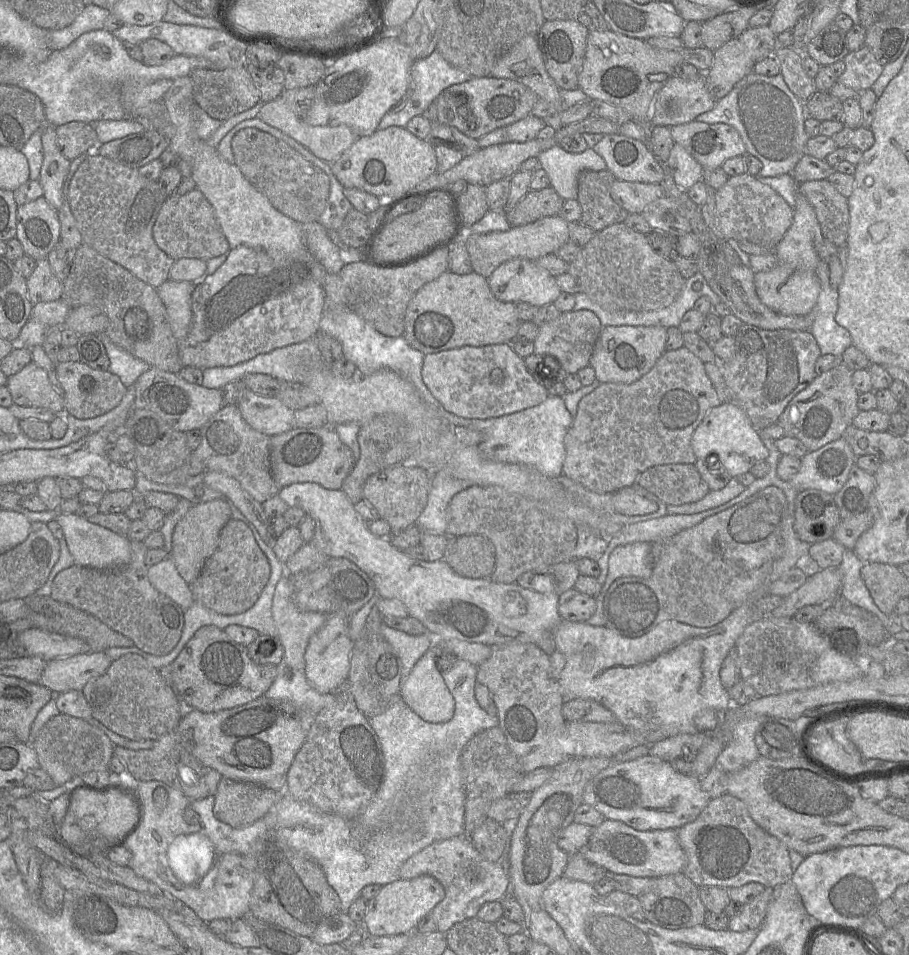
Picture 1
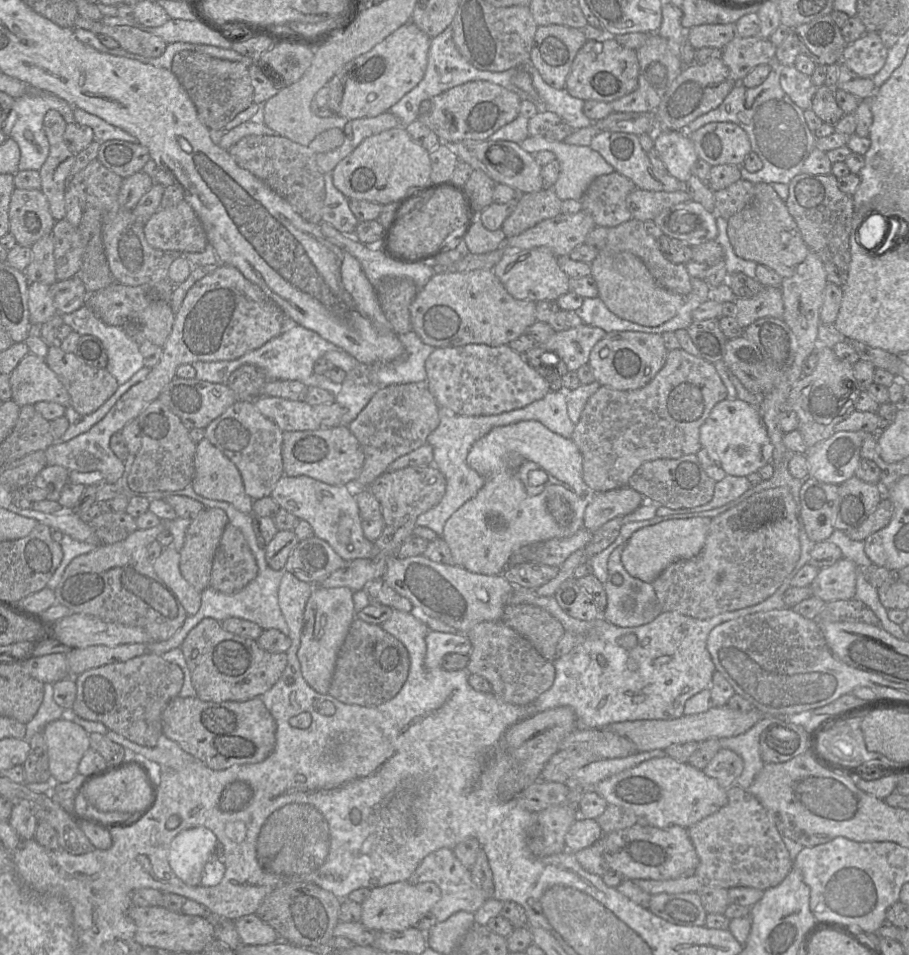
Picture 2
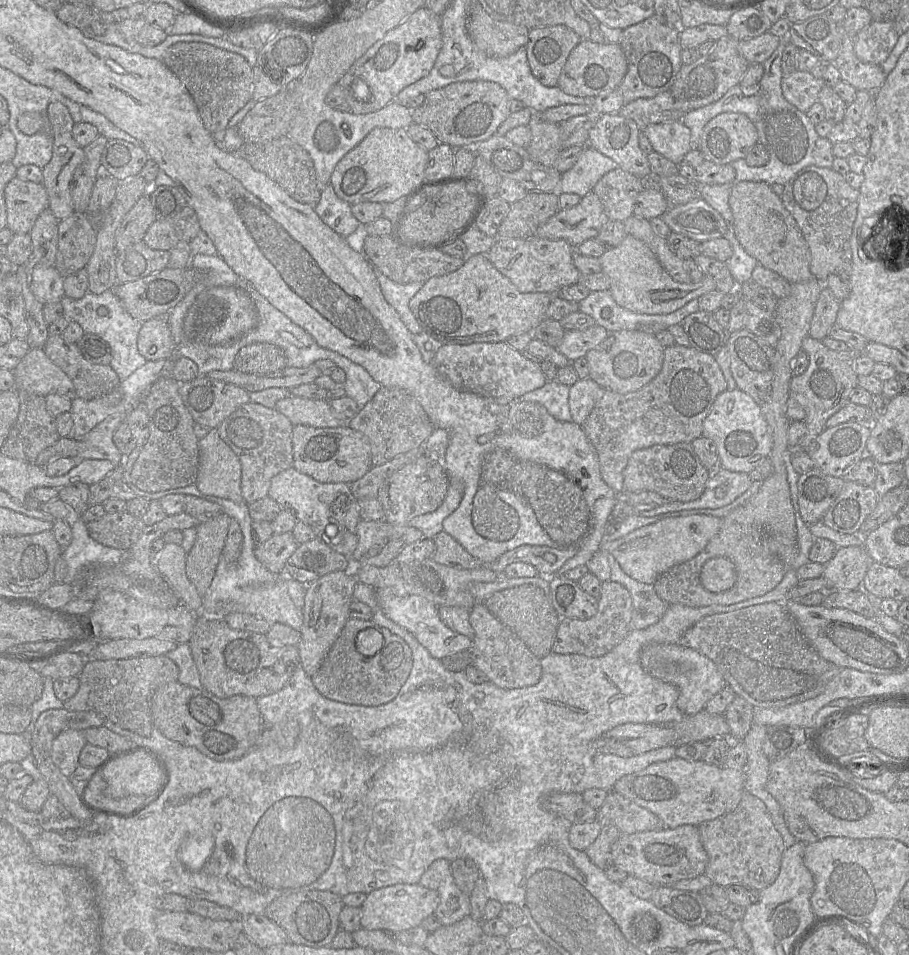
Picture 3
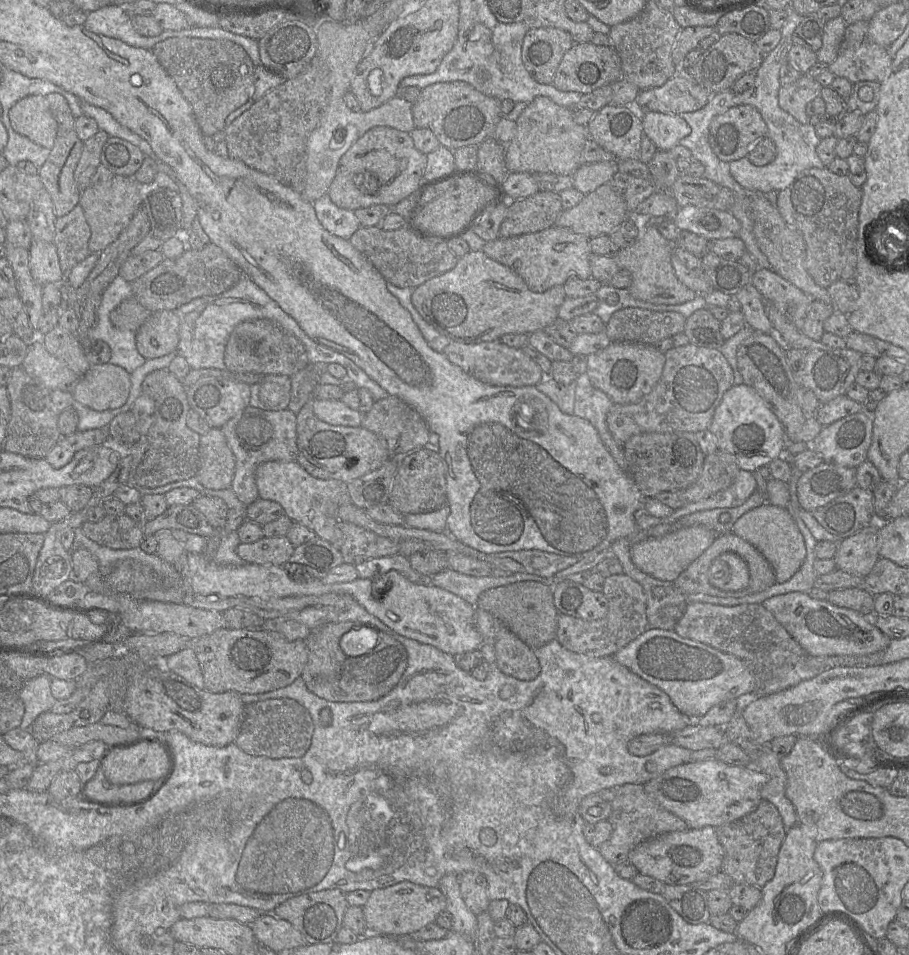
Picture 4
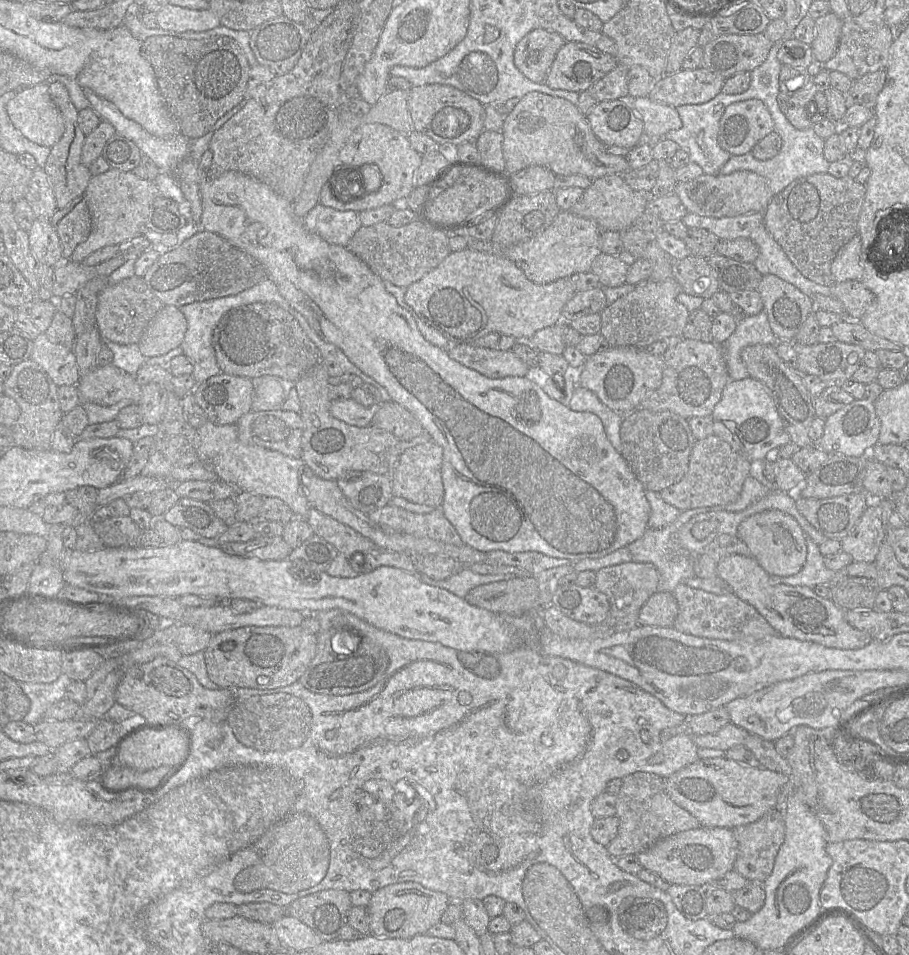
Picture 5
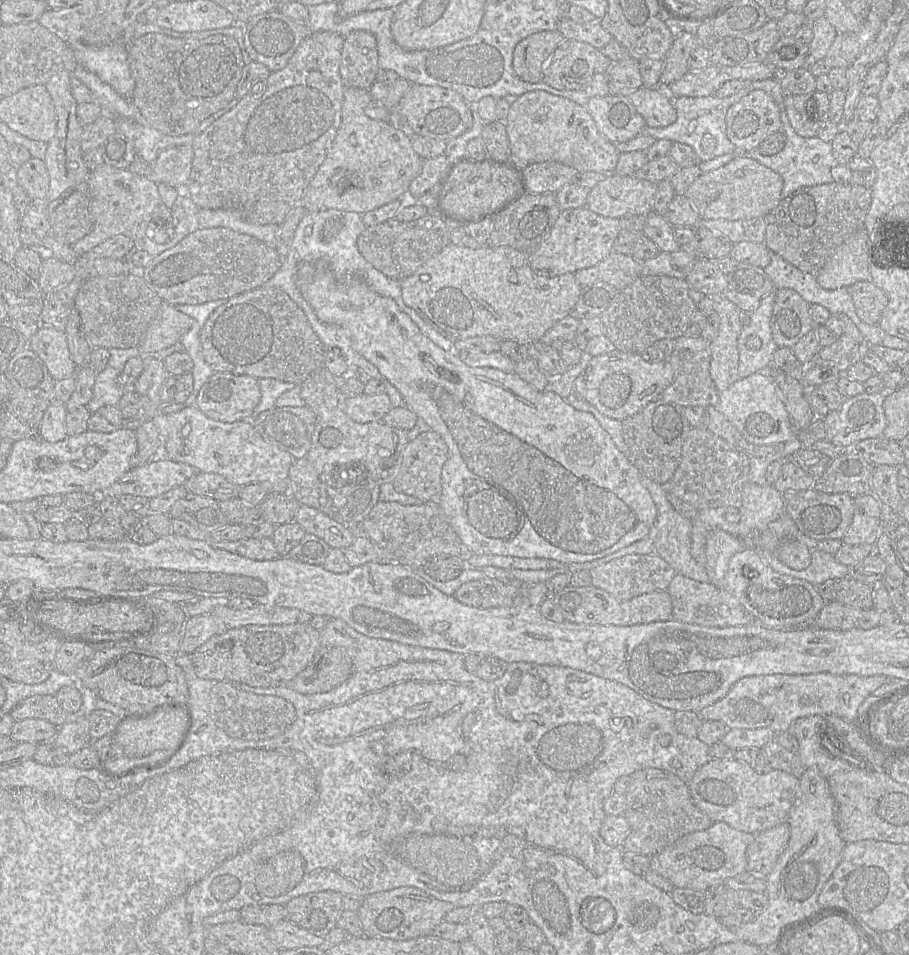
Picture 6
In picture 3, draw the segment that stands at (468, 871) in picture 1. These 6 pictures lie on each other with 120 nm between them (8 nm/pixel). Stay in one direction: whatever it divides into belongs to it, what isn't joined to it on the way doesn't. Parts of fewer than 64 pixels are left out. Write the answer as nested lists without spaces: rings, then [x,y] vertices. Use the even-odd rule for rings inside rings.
[[[437,859],[430,864],[419,880],[420,885],[438,893],[439,904],[434,914],[445,926],[462,920],[471,912],[470,895],[457,887],[450,866],[450,861]]]

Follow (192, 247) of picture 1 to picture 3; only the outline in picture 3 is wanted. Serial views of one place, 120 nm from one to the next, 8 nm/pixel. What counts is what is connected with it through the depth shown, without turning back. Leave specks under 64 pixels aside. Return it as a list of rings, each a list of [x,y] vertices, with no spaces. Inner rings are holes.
[[[185,205],[172,219],[155,220],[143,237],[143,242],[154,250],[172,250],[187,246],[201,231],[195,211]]]

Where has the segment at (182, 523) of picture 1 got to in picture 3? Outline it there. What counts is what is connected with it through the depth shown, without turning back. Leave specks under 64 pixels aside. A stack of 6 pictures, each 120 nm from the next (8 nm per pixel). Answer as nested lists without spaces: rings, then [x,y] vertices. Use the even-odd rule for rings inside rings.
[[[222,513],[195,527],[196,537],[186,554],[186,575],[200,596],[214,577],[224,547],[230,518]]]

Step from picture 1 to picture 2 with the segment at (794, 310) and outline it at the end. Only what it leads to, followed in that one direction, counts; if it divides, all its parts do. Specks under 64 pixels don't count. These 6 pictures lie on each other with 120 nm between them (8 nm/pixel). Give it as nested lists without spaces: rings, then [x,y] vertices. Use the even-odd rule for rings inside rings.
[[[762,287],[760,292],[752,298],[738,298],[734,303],[736,305],[735,318],[743,329],[760,318],[782,319],[784,313],[782,291],[779,287]]]

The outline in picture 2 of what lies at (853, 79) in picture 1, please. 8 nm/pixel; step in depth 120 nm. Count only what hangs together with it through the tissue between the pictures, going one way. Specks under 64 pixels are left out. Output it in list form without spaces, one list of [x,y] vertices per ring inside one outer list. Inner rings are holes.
[[[867,32],[846,45],[841,62],[858,76],[873,78],[885,65],[888,50],[879,32]]]

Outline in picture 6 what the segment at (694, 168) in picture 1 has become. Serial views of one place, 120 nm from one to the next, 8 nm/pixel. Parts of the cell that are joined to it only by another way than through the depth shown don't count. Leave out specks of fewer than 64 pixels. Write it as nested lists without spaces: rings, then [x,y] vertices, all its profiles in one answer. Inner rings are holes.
[[[642,86],[628,98],[644,118],[646,126],[666,127],[677,119],[673,99],[662,86],[653,88]]]

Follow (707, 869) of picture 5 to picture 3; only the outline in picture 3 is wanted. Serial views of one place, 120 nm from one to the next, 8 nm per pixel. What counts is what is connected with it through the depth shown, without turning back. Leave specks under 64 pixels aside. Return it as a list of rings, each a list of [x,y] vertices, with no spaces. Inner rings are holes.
[[[693,825],[624,835],[613,844],[612,858],[614,865],[622,868],[628,875],[654,885],[693,879],[704,874],[708,864],[708,854],[703,847],[698,826]]]

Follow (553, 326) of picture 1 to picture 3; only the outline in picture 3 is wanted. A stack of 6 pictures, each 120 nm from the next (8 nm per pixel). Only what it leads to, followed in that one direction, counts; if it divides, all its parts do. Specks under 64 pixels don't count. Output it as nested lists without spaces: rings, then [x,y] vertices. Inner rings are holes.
[[[597,324],[585,330],[567,330],[561,343],[556,348],[572,363],[601,344],[609,333],[608,330]]]

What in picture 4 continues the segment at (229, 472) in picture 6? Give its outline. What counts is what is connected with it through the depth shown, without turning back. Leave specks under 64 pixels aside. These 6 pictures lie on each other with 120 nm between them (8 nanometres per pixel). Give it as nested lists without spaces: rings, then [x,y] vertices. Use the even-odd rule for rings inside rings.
[[[267,461],[255,473],[259,498],[278,502],[294,523],[313,531],[317,537],[336,546],[342,545],[342,532],[338,528],[338,508],[350,503],[347,483],[335,479],[319,479],[310,475],[298,462]]]

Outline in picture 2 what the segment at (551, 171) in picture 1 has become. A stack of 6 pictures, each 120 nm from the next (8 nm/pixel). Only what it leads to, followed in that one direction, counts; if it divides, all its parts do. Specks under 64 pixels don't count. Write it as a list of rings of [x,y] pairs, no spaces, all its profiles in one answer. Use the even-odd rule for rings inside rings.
[[[528,136],[519,145],[530,154],[536,154],[543,150],[555,154],[560,164],[560,173],[552,189],[562,201],[568,199],[580,200],[595,178],[615,171],[612,165],[589,146],[570,145],[564,141],[549,141],[544,136]]]

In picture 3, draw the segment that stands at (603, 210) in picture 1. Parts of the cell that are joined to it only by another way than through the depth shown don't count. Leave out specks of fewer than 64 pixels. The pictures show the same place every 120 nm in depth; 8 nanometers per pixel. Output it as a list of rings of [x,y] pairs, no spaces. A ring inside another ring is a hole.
[[[618,167],[603,175],[592,192],[600,199],[610,220],[624,221],[633,215],[635,201],[644,188],[643,181],[639,177]]]

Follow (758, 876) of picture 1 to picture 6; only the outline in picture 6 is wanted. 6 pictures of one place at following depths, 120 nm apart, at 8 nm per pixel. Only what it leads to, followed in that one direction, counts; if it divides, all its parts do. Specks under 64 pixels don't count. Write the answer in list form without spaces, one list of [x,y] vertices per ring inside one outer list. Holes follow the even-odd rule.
[[[782,823],[755,835],[746,851],[746,871],[768,876],[790,839],[788,823]]]

